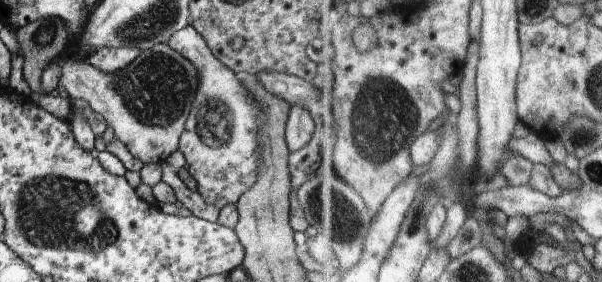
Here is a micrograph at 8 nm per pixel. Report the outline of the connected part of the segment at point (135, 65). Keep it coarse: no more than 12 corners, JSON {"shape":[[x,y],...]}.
{"shape":[[167,41],[113,73],[59,58],[144,165],[178,149],[197,68]]}

